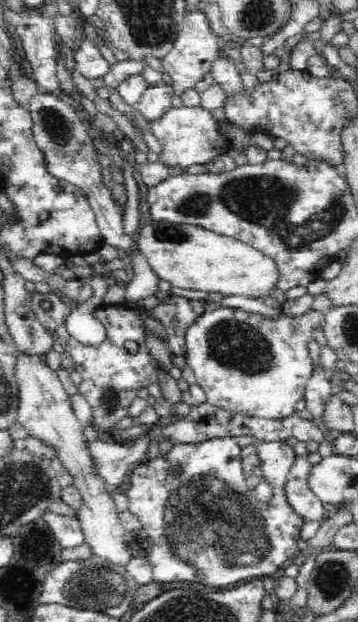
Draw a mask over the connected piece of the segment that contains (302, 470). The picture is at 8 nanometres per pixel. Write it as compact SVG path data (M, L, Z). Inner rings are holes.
M309 452L301 456L296 456L295 462L286 476L284 488L290 508L306 522L309 522L309 520L322 520L324 518L324 513L326 512L325 509L323 509L323 502L313 494L308 483L310 479L309 473L312 467L312 464L309 463L308 454Z

